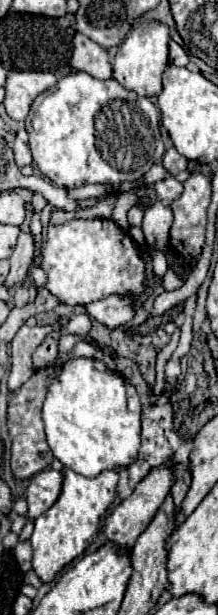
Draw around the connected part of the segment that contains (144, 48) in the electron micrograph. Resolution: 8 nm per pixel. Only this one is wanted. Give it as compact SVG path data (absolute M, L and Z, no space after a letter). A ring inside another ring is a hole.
M159 22L137 24L117 50L117 56L113 60L113 78L127 90L137 92L139 96L147 96L147 98L157 96L161 92L163 70L169 64L169 56L167 56L169 40L171 38L165 24L159 24Z

